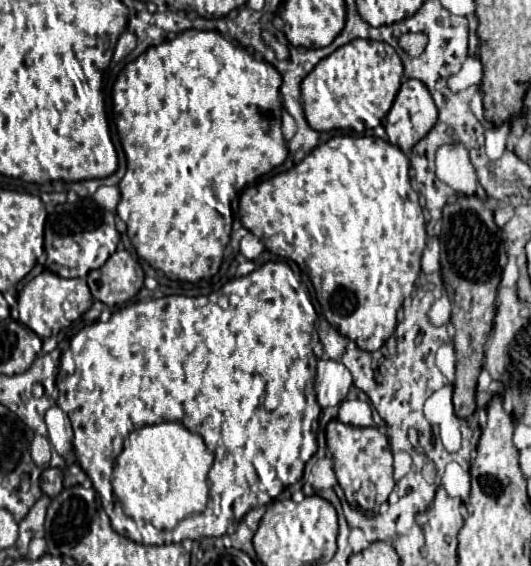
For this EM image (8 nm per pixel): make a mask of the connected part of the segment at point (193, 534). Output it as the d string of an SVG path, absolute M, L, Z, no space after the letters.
M266 262L264 266L256 268L248 276L234 278L228 284L224 284L218 292L208 294L208 296L188 297L171 295L164 296L164 298L156 298L156 300L148 300L148 302L134 302L130 306L124 306L124 308L116 310L110 316L108 322L94 322L94 324L82 328L70 340L68 350L60 358L59 371L56 377L56 386L60 390L60 396L58 396L58 402L56 404L68 414L70 424L74 426L72 428L74 434L73 447L74 452L76 452L77 461L82 466L82 470L88 474L94 490L102 498L104 508L108 508L108 506L114 504L113 489L110 480L115 460L123 450L123 441L138 426L158 424L158 422L164 422L164 420L166 422L180 422L190 432L200 434L204 438L204 442L206 442L208 448L214 448L214 466L210 470L210 502L208 502L208 508L202 514L196 514L196 516L190 516L190 518L178 522L180 526L174 528L174 530L158 530L150 522L134 520L138 526L136 528L138 528L138 532L142 536L142 542L137 543L144 545L162 545L182 542L184 538L198 540L198 538L206 538L206 536L214 536L214 538L224 536L226 530L228 530L228 526L232 522L239 522L251 508L268 505L269 502L272 502L279 496L284 490L284 486L290 486L290 484L294 484L294 482L298 482L302 478L305 464L317 451L314 429L318 427L318 419L322 412L321 407L317 403L314 390L314 377L316 376L316 362L318 360L314 356L311 340L317 318L318 314L313 306L308 290L306 290L306 287L289 265L286 262Z

